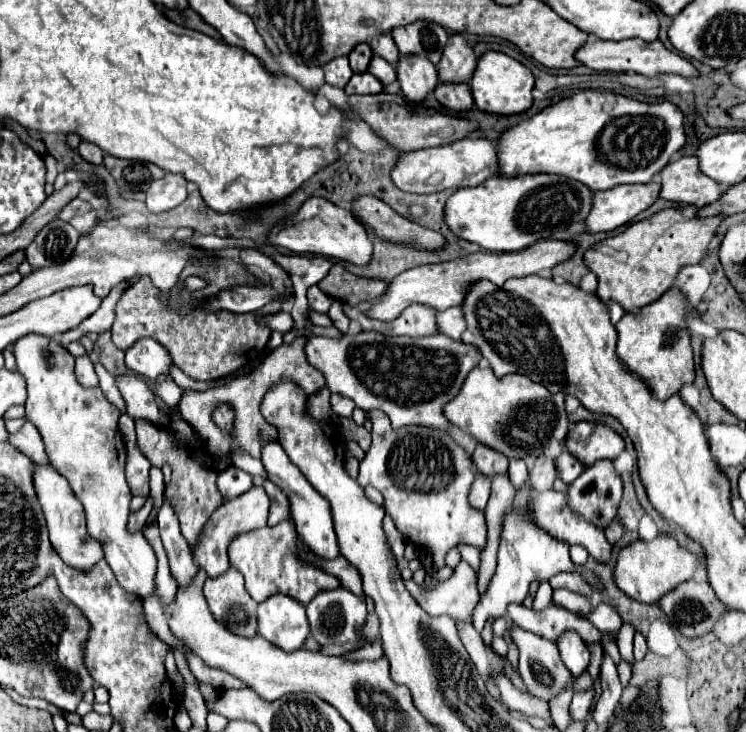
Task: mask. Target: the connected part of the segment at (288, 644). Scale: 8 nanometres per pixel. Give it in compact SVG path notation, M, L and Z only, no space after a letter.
M283 593L263 601L257 619L259 635L287 653L301 649L311 633L303 603L295 603L295 599L289 599Z

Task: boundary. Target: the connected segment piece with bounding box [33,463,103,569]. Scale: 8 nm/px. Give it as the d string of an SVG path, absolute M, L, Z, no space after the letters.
M33 463L33 485L47 521L49 539L53 543L53 549L59 553L59 557L75 569L89 569L97 561L101 561L103 545L97 539L91 539L91 535L87 533L83 505L75 499L67 479L63 479L63 475L59 475L59 471L55 471L51 465Z

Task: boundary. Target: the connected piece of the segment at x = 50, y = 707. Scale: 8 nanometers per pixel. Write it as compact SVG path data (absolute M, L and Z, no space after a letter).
M7 687L7 689L5 689L5 691L7 691L7 693L9 693L9 695L11 695L11 697L13 697L13 699L15 699L15 701L17 701L17 703L21 703L21 705L25 705L27 707L31 707L31 708L36 708L36 709L43 709L46 711L49 711L52 715L56 714L63 714L63 712L55 707L53 704L50 704L49 702L37 698L37 697L21 697L21 695L19 695L19 693L15 693L15 691L11 691L11 689L9 689L9 687Z

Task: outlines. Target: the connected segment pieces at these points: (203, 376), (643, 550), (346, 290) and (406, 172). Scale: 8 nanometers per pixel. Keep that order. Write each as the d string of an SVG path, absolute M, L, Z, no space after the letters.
M141 277L119 299L119 319L115 321L111 333L113 339L119 339L119 343L115 345L123 351L127 351L127 347L131 347L135 341L151 337L167 347L167 351L173 355L175 365L185 375L197 381L215 381L235 373L243 367L243 361L255 357L265 349L271 331L259 327L255 323L255 315L269 315L277 311L281 311L281 303L269 303L261 311L245 315L237 315L231 311L195 309L187 317L181 317L177 311L171 311L171 307L161 307L159 289L151 285L151 279Z
M657 535L653 541L633 541L621 549L615 567L615 581L629 597L641 603L657 603L667 591L673 591L679 583L693 579L697 565L705 563L705 555L693 553L679 545L675 537Z
M333 265L329 275L319 281L319 287L329 297L347 299L351 305L363 299L373 301L383 295L383 291L387 291L387 283L379 283L379 279L359 277L341 265Z
M465 137L451 145L441 145L433 149L419 149L401 155L391 177L393 183L407 193L437 193L443 189L459 189L473 187L483 183L485 179L499 173L499 157L497 157L497 141L489 141L485 137Z

